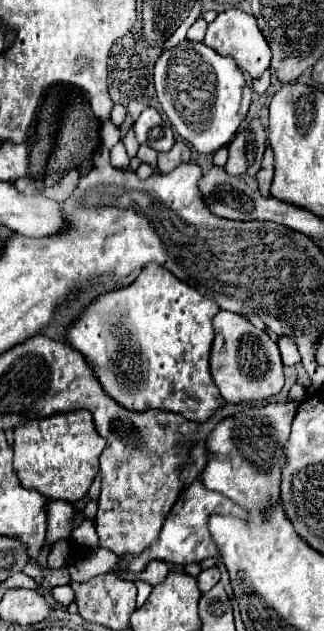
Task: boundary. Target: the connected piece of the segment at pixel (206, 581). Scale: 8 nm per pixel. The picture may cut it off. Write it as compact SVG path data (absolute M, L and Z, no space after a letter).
M213 567L213 569L205 569L197 575L197 585L199 585L199 591L201 593L207 593L213 585L217 585L219 581L219 571Z

